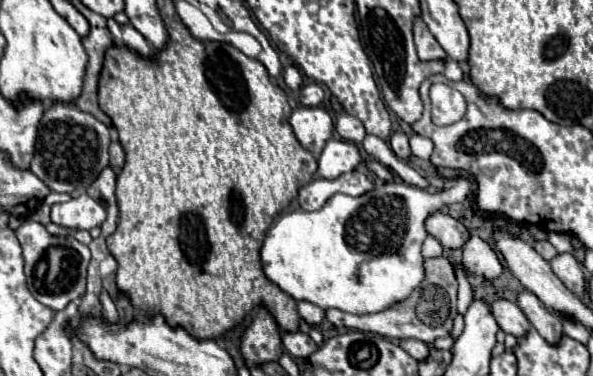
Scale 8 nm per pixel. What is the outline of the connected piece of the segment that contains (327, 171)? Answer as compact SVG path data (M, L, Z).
M330 138L324 146L324 152L318 158L318 176L338 178L346 172L352 172L360 164L360 152L354 142Z

